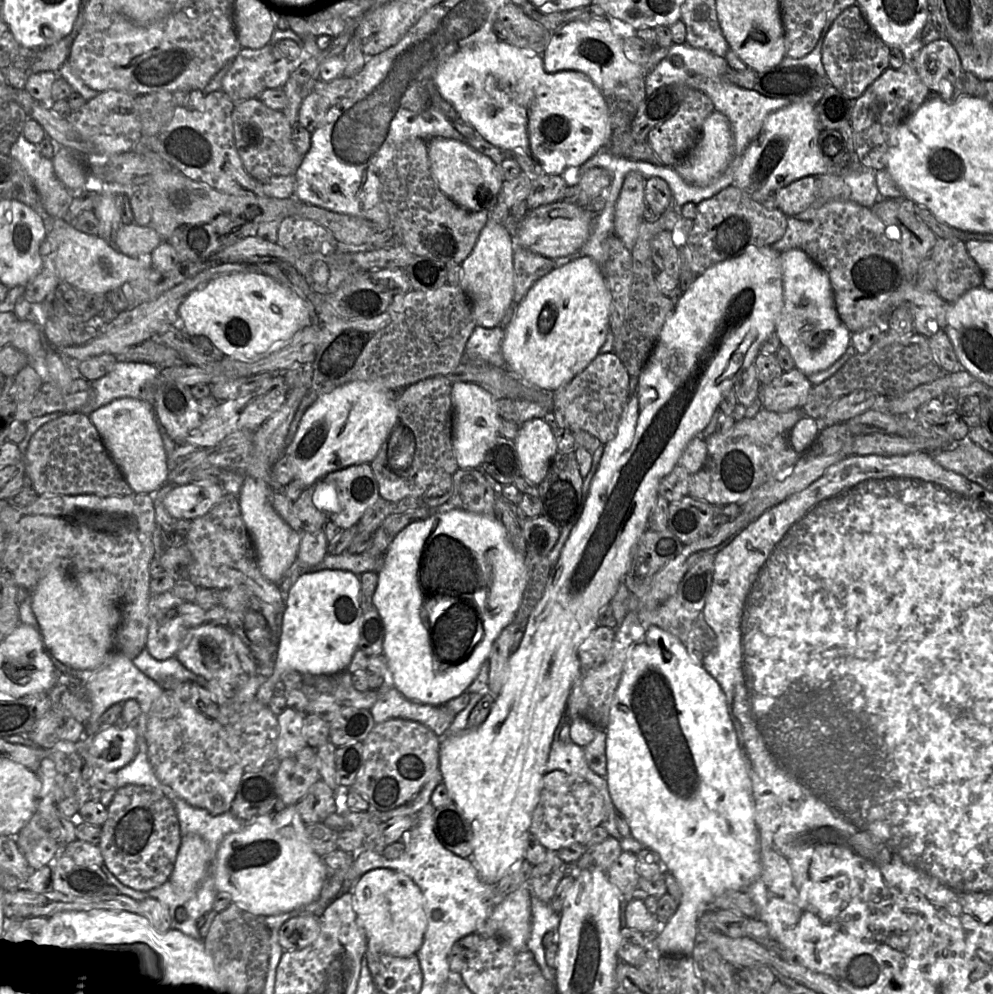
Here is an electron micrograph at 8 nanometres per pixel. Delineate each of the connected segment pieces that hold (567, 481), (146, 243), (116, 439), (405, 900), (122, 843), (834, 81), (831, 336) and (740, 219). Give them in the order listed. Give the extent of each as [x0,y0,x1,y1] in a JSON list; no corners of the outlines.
[[537,452,583,529],[112,223,161,257],[89,398,168,497],[352,868,426,957],[98,784,181,891],[822,4,890,99],[776,248,851,375],[680,184,787,274]]

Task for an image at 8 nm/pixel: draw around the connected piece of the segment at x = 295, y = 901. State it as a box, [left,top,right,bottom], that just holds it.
[212,804,327,916]

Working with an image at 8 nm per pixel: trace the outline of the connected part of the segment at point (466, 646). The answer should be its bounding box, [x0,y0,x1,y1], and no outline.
[373,509,527,706]

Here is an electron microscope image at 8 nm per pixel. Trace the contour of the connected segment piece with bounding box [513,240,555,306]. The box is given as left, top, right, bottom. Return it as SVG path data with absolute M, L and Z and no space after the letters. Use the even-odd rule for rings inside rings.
M514 240L514 253L513 253L513 267L514 267L514 295L513 295L513 305L518 306L529 289L533 284L542 278L544 275L549 273L553 268L555 268L555 260L543 256L541 254L535 253L523 246L515 244Z

